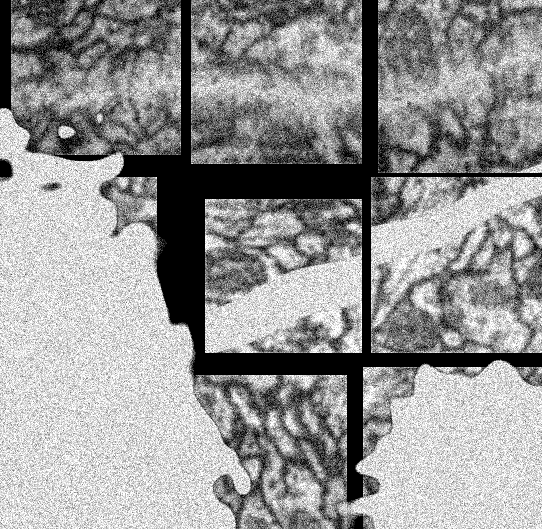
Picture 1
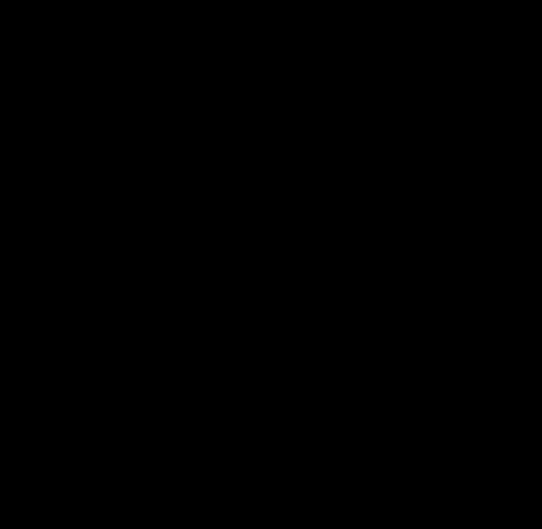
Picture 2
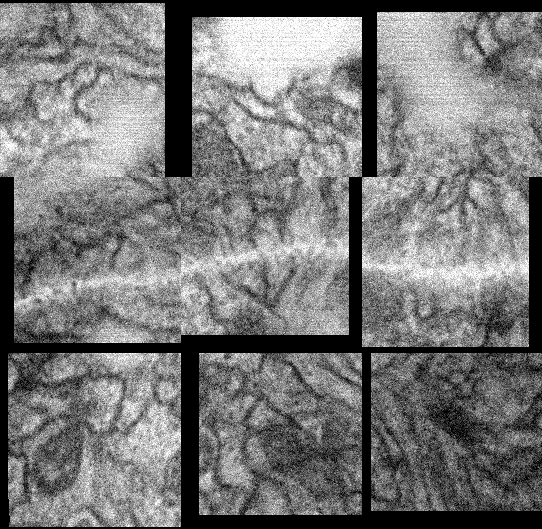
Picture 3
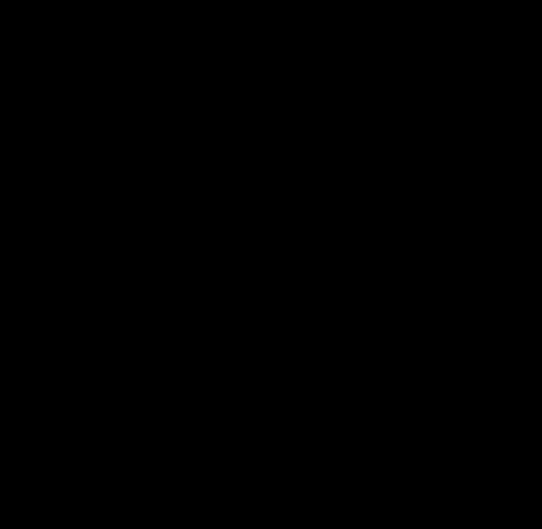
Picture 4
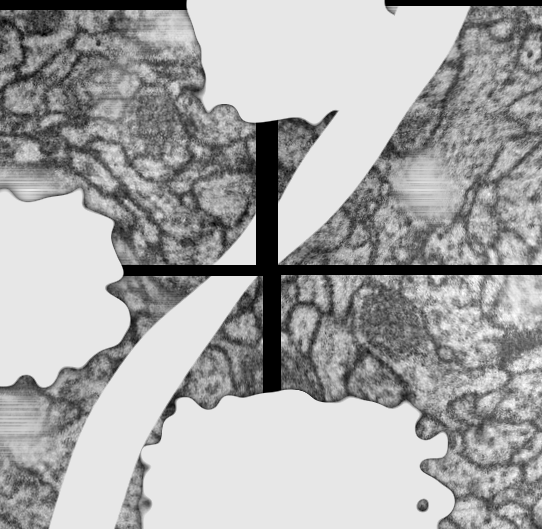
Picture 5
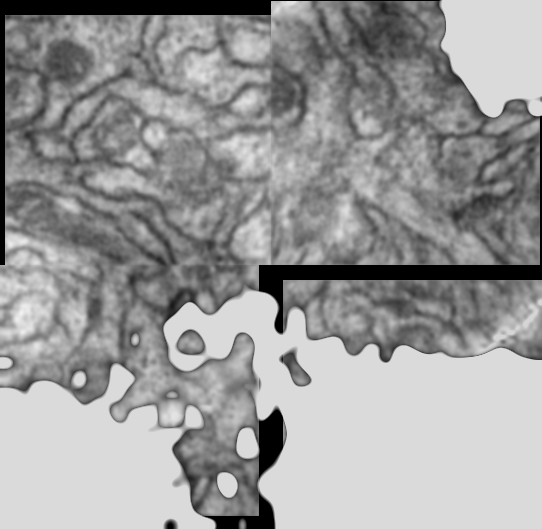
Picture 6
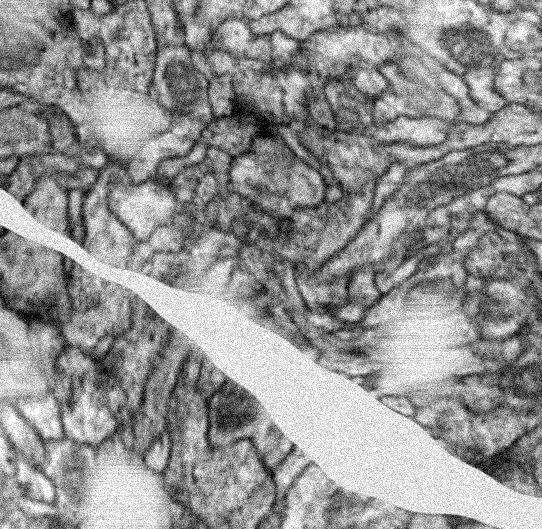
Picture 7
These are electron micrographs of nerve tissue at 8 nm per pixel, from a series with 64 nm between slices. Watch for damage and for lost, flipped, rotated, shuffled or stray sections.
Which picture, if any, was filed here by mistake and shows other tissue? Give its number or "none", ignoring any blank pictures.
none

